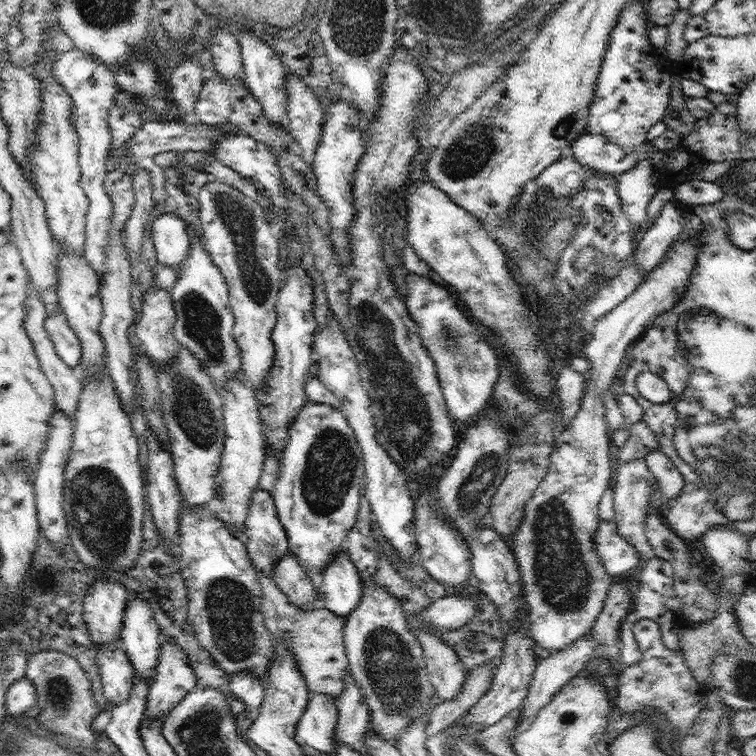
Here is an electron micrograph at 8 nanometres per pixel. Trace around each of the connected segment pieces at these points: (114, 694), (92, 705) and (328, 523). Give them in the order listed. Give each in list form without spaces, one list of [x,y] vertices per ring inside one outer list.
[[[120,640],[97,646],[99,673],[109,705],[124,704],[134,688],[135,672]]]
[[[38,650],[28,661],[25,677],[34,683],[37,690],[40,728],[67,736],[70,740],[80,740],[82,747],[96,750],[97,731],[92,728],[92,722],[100,708],[94,699],[90,679],[78,660],[58,650]]]
[[[310,402],[307,406],[302,408],[299,416],[294,418],[294,422],[290,424],[290,430],[288,430],[288,440],[286,440],[286,446],[280,454],[280,465],[282,465],[282,470],[278,472],[278,478],[276,478],[276,484],[270,492],[272,498],[274,499],[277,514],[280,517],[280,522],[286,530],[288,536],[289,551],[294,553],[298,559],[298,564],[301,564],[302,568],[306,572],[323,572],[324,568],[334,558],[336,554],[341,550],[342,541],[346,538],[348,531],[354,526],[356,522],[358,511],[360,508],[360,495],[363,492],[363,488],[366,486],[366,473],[364,466],[364,457],[362,456],[362,450],[360,445],[357,443],[353,428],[350,426],[347,416],[340,409],[336,409],[332,406],[327,406],[326,404],[319,404]]]

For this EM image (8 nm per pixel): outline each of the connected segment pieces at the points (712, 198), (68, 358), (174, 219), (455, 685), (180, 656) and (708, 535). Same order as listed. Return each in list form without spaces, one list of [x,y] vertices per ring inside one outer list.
[[[692,179],[680,184],[673,191],[674,199],[690,206],[700,204],[715,204],[722,200],[724,191],[716,182]]]
[[[63,311],[47,317],[44,324],[58,356],[70,367],[77,369],[81,361],[81,343],[70,328]]]
[[[162,214],[152,223],[151,239],[157,261],[177,270],[190,252],[189,231],[178,214]]]
[[[424,625],[419,626],[416,635],[424,649],[424,660],[430,681],[435,688],[434,696],[441,702],[454,700],[464,688],[466,672],[456,651],[442,642],[436,632]]]
[[[161,642],[154,682],[150,685],[141,724],[150,724],[156,718],[165,717],[188,692],[195,689],[195,684],[196,675],[186,658],[186,650],[172,642]]]
[[[730,525],[710,527],[702,536],[708,557],[716,567],[727,574],[747,574],[749,560],[749,537],[734,531]]]

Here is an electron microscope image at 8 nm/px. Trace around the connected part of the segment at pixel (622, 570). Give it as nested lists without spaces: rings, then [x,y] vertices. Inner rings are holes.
[[[612,484],[604,491],[598,510],[600,523],[596,529],[595,550],[610,576],[624,575],[640,564],[640,556],[636,550],[618,534],[618,524],[615,523],[613,508],[614,487]]]

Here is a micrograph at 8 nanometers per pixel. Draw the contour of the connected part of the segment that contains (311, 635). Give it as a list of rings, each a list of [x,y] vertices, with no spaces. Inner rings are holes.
[[[257,569],[256,573],[258,573],[258,583],[262,587],[260,610],[273,641],[276,638],[278,640],[284,638],[288,642],[292,656],[298,664],[298,670],[304,676],[311,694],[326,694],[339,700],[344,692],[344,678],[349,672],[347,667],[349,660],[343,638],[346,618],[324,607],[302,611],[290,604],[288,597],[278,588],[273,576],[264,576]]]

